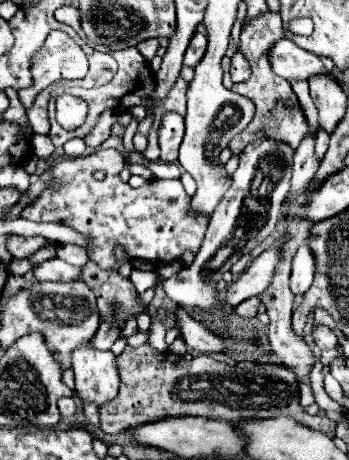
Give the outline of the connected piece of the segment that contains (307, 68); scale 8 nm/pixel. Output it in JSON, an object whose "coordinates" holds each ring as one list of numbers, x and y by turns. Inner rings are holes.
{"coordinates":[[287,38,277,40,269,50,269,64,285,80,307,80,313,74,327,72,317,54,311,54]]}

